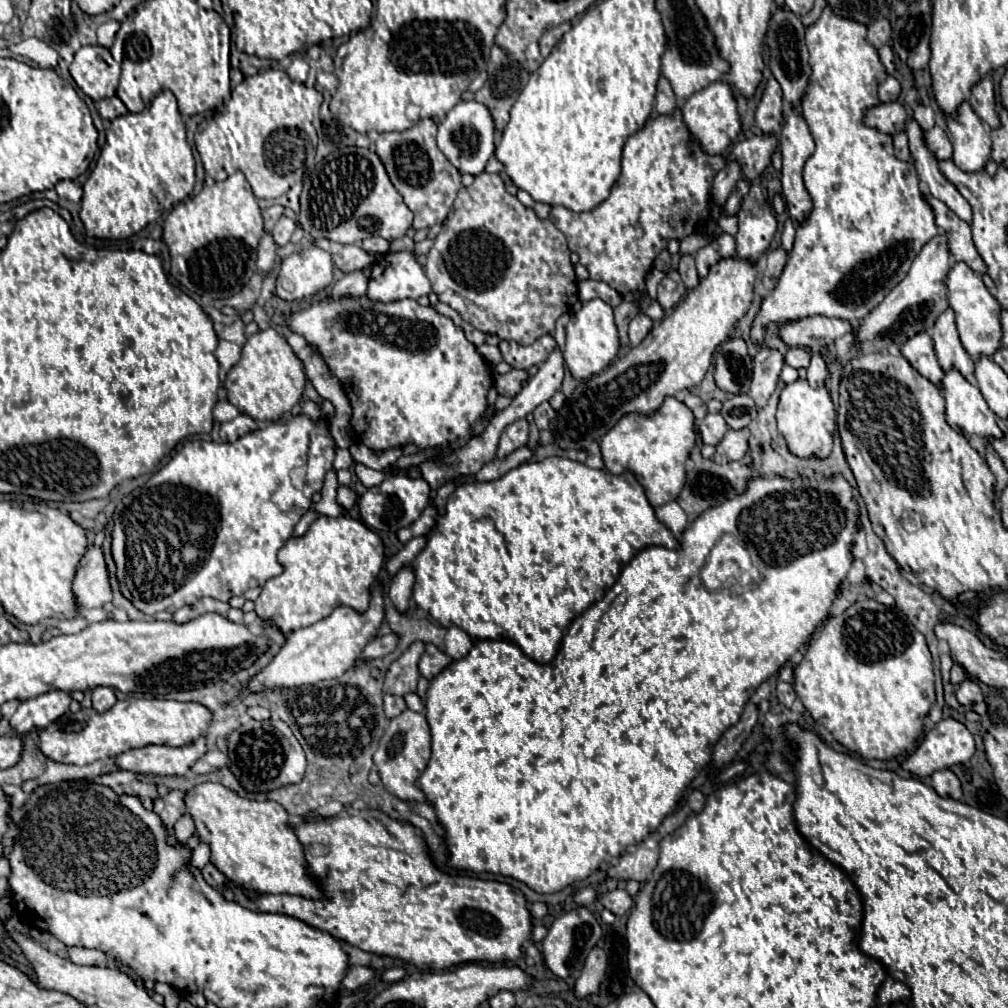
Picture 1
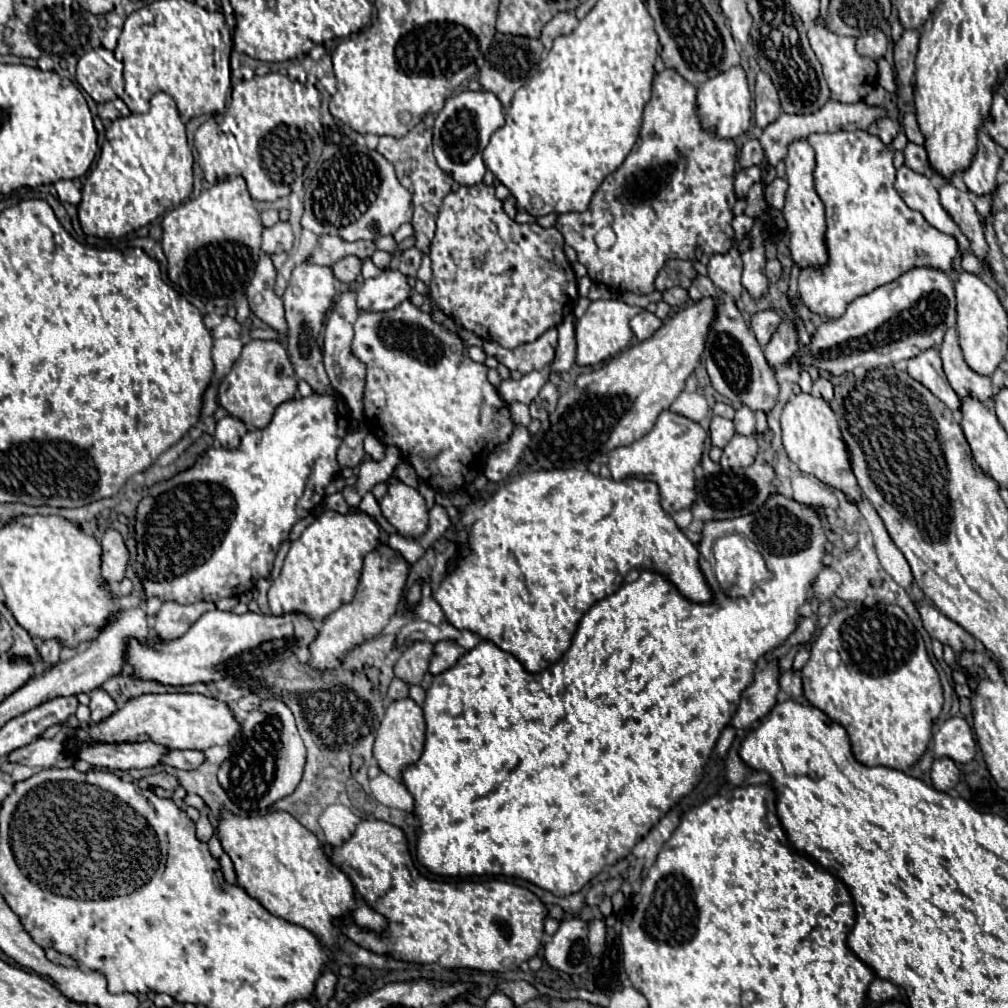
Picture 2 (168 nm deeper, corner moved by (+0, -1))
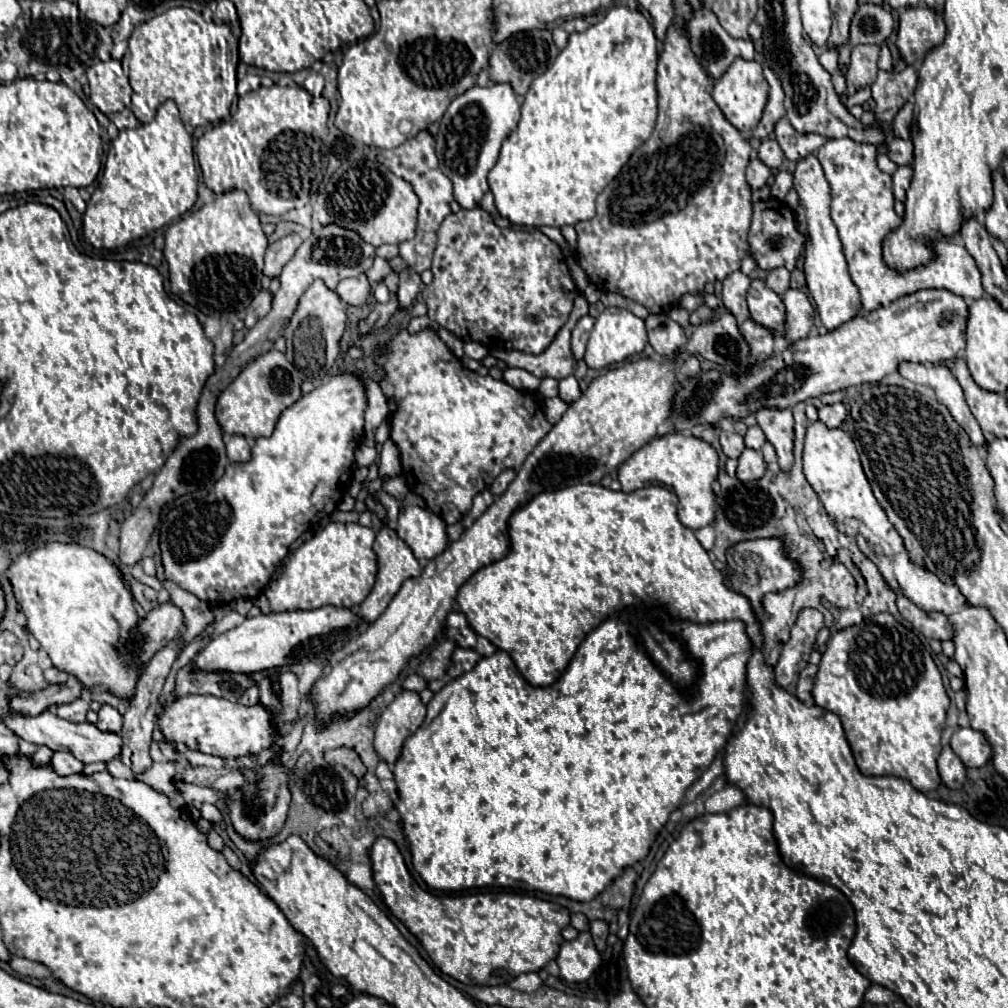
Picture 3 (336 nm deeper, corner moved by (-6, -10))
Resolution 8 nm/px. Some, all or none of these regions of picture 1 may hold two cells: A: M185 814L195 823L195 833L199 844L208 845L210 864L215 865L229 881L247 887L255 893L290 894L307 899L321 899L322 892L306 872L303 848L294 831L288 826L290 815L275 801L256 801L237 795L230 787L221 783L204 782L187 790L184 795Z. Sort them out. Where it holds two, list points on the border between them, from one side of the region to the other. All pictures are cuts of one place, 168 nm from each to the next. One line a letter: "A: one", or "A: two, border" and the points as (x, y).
A: one

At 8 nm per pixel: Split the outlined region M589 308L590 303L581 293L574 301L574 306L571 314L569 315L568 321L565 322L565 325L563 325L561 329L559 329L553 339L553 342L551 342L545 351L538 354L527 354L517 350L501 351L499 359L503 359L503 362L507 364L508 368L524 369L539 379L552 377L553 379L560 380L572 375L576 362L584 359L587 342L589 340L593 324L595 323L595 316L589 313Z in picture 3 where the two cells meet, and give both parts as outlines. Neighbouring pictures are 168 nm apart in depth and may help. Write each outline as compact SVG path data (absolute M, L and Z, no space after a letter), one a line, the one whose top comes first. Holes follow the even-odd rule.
M581 293L574 301L568 321L559 329L545 351L538 354L527 354L517 350L501 351L499 359L503 359L508 368L524 369L539 379L552 377L560 380L572 375L576 365L571 352L572 329L581 317L589 314L589 308L590 303Z
M585 315L577 321L576 325L572 329L571 335L571 352L573 358L576 362L584 359L584 354L587 347L587 342L589 340L589 336L591 334L591 329L593 328L593 324L595 316Z

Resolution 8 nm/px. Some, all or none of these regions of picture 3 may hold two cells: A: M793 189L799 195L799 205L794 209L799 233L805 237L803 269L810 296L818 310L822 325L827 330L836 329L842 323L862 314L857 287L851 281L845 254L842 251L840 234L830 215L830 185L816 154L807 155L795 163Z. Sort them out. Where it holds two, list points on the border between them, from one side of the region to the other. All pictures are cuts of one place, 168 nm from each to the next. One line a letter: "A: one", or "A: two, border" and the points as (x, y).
A: one

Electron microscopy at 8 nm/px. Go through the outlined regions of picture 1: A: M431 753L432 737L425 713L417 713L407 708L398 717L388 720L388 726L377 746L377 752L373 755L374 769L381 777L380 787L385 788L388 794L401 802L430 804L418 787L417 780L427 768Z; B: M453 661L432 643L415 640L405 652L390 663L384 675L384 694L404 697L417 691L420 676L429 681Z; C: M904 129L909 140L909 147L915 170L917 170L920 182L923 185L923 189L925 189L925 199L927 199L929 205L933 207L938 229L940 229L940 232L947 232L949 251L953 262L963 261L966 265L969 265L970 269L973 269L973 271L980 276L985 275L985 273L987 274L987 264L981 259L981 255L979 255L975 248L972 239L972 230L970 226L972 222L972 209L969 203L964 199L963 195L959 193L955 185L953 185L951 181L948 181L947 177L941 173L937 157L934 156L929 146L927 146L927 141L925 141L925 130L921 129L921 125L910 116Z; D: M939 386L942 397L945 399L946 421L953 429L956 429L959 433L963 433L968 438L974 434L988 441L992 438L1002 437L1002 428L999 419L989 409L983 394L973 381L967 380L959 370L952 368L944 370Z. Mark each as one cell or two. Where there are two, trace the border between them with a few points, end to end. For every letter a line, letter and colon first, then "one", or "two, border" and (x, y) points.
A: one
B: two, border (426, 643), (417, 662), (417, 669), (420, 675)
C: two, border (925, 193), (927, 192), (944, 202), (969, 224)
D: one

